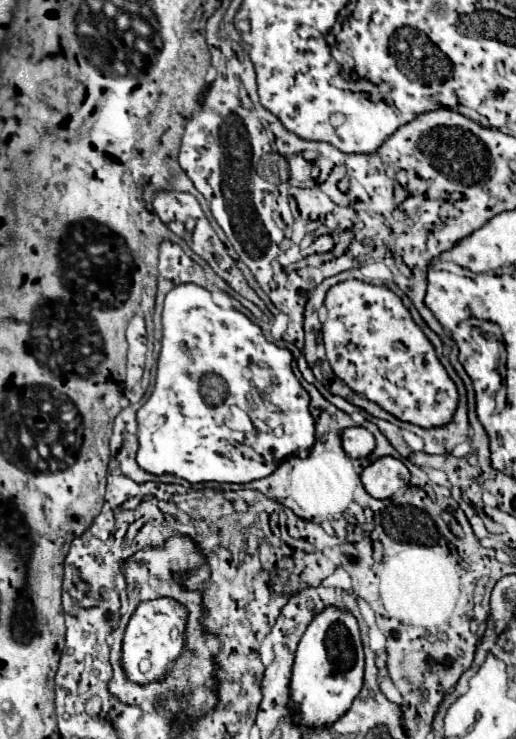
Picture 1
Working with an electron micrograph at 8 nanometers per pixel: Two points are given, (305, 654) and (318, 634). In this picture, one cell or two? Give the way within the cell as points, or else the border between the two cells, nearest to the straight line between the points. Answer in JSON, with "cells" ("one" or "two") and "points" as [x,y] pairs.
{"cells":"one","points":[[313,644]]}

